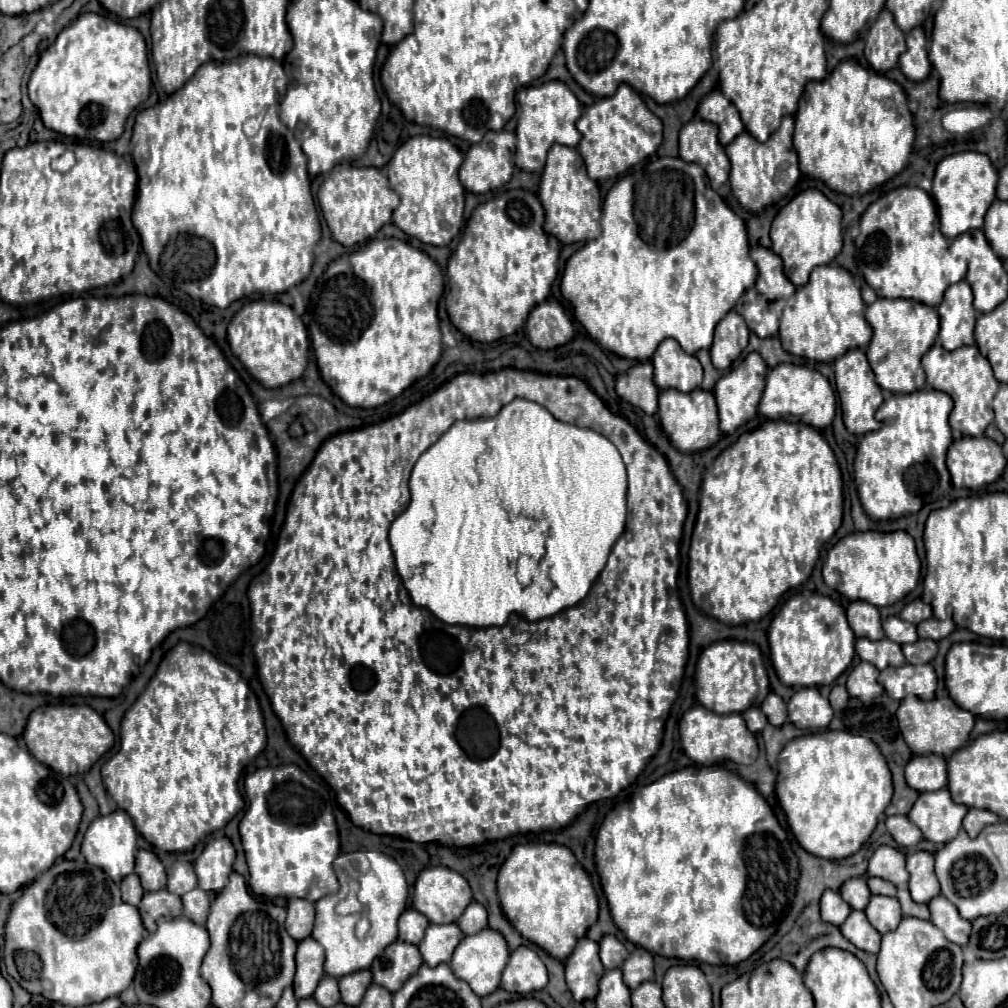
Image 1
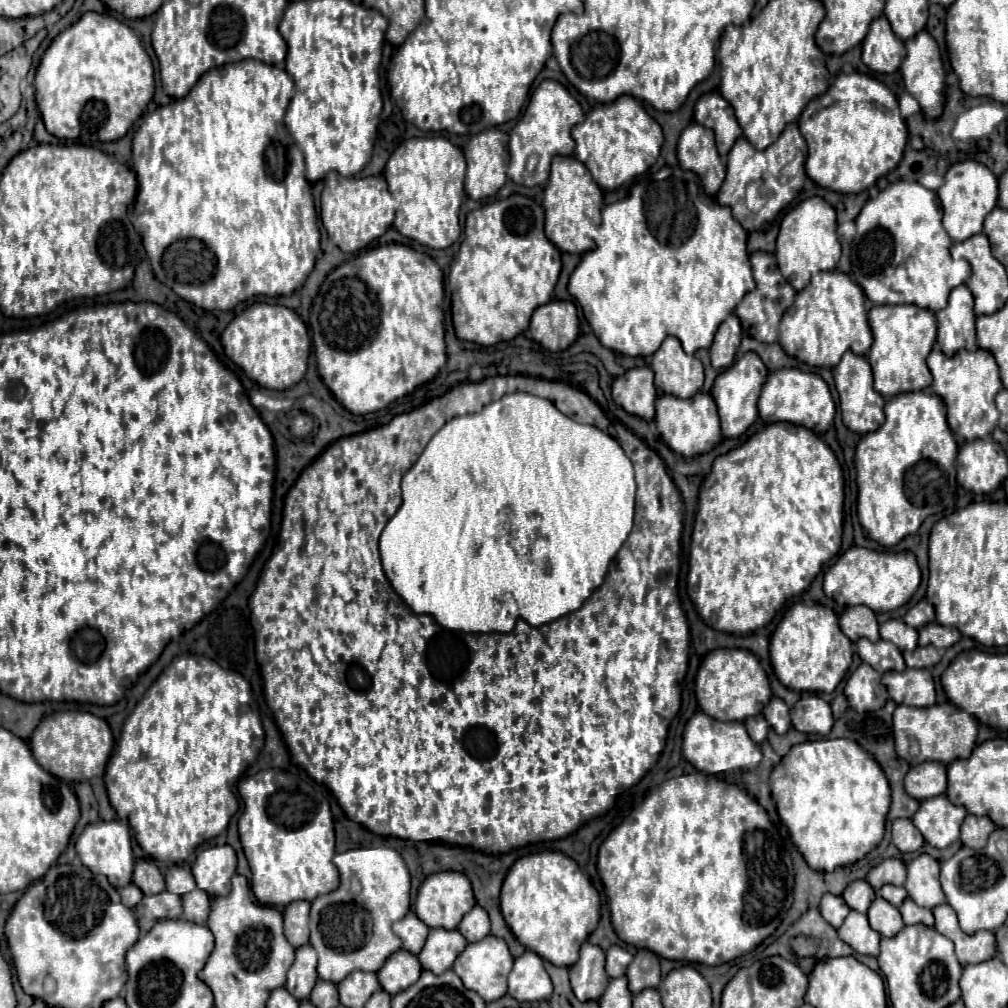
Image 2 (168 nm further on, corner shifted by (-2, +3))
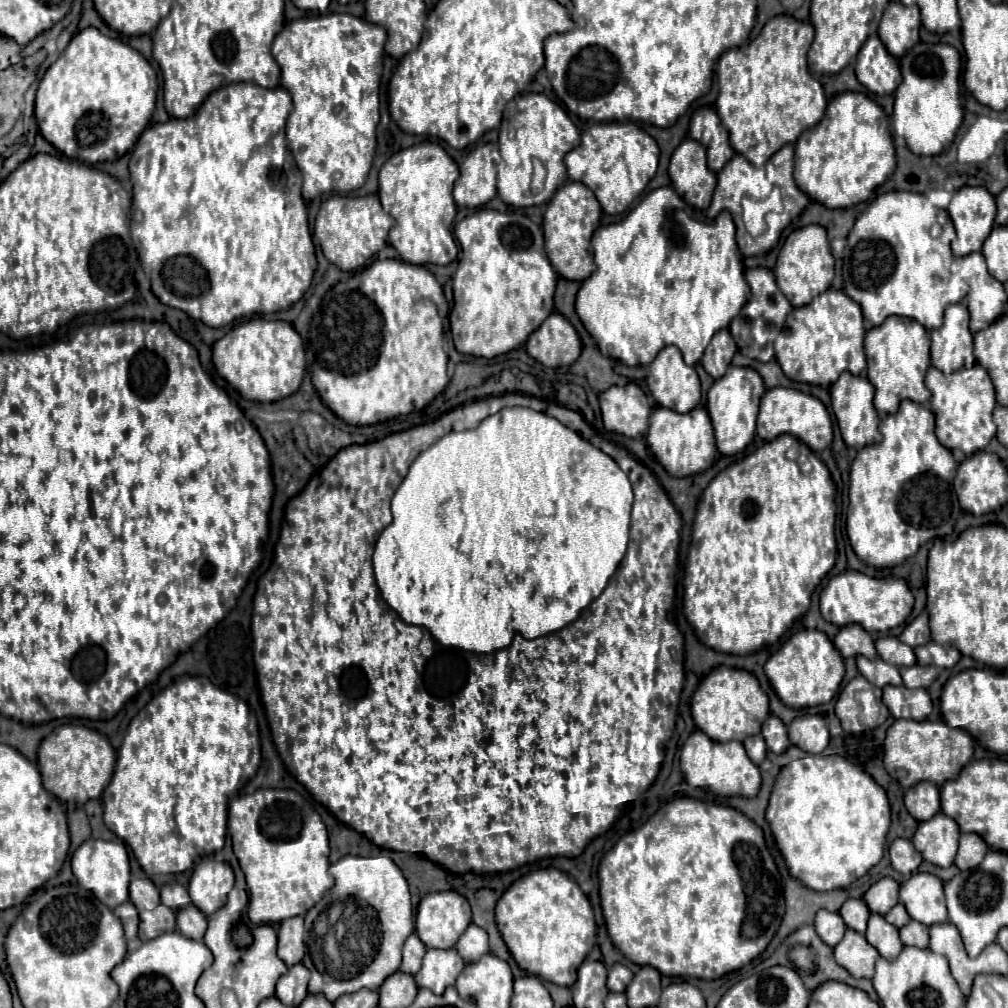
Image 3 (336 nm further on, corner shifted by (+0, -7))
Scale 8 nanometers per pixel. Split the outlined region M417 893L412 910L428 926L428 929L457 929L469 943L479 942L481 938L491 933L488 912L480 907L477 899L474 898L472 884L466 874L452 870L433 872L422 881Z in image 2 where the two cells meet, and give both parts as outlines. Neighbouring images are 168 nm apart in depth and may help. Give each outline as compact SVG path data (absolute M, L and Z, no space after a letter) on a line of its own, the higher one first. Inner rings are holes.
M445 870L441 872L433 872L426 876L419 886L418 895L416 895L415 904L412 910L416 916L428 926L432 928L446 928L446 930L457 929L462 918L468 911L474 908L477 899L474 898L472 884L469 876L461 872Z
M478 903L475 904L472 910L462 918L458 924L457 930L464 935L466 941L479 942L481 938L485 938L491 933L491 923L488 912L480 907Z

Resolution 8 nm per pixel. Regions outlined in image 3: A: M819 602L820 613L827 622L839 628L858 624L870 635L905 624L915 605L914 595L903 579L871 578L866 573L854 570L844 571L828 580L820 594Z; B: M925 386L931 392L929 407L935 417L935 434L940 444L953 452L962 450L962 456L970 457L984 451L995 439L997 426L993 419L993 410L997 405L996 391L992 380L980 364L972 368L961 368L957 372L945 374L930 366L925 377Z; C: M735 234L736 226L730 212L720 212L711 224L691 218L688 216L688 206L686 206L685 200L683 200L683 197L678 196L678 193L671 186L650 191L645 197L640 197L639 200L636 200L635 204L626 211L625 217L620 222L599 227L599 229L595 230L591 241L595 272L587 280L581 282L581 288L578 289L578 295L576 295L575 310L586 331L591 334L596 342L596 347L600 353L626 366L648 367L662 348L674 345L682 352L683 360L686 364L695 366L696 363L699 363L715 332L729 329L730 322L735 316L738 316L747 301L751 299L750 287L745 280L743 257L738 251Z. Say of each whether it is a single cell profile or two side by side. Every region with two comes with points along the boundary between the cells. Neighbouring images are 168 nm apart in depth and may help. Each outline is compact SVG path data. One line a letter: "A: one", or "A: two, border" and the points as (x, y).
A: one
B: one
C: one

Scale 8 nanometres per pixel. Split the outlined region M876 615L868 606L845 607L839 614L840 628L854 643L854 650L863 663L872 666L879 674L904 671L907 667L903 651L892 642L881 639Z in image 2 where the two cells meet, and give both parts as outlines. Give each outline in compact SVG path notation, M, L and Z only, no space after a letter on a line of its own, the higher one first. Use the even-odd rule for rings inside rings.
M868 606L845 607L839 614L840 628L854 644L859 638L868 638L869 642L877 642L881 640L881 636L876 615Z
M859 638L854 644L854 650L863 663L869 664L881 675L889 671L901 672L907 668L903 651L888 640L869 642L868 638Z

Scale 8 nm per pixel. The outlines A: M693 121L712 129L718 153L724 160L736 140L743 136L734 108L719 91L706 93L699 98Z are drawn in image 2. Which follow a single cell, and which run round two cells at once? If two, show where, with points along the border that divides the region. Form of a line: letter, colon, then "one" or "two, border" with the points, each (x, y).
A: one

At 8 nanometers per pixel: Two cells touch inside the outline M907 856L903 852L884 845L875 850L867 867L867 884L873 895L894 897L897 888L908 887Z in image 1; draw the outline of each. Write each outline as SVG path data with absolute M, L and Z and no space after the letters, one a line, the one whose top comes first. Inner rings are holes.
M884 845L875 850L867 867L867 876L877 877L894 884L896 888L905 888L909 884L906 869L907 856L903 852Z
M867 876L868 888L873 895L894 897L897 895L897 888L889 881L882 880L877 877Z

